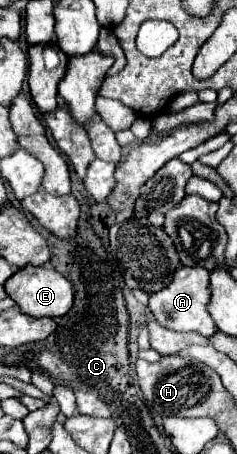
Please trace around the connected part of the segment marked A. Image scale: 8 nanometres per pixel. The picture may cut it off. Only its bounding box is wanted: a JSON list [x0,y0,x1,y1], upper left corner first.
[150,267,216,337]

